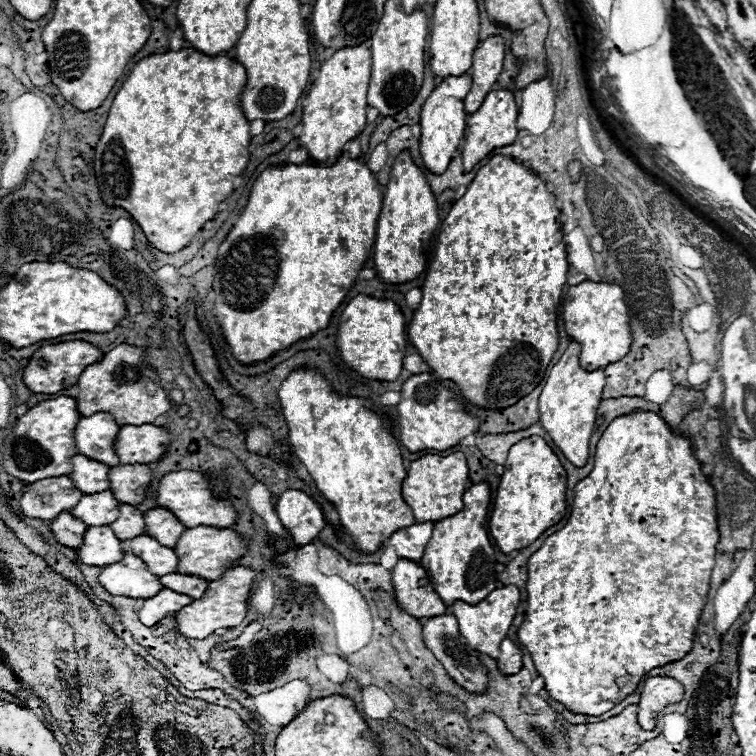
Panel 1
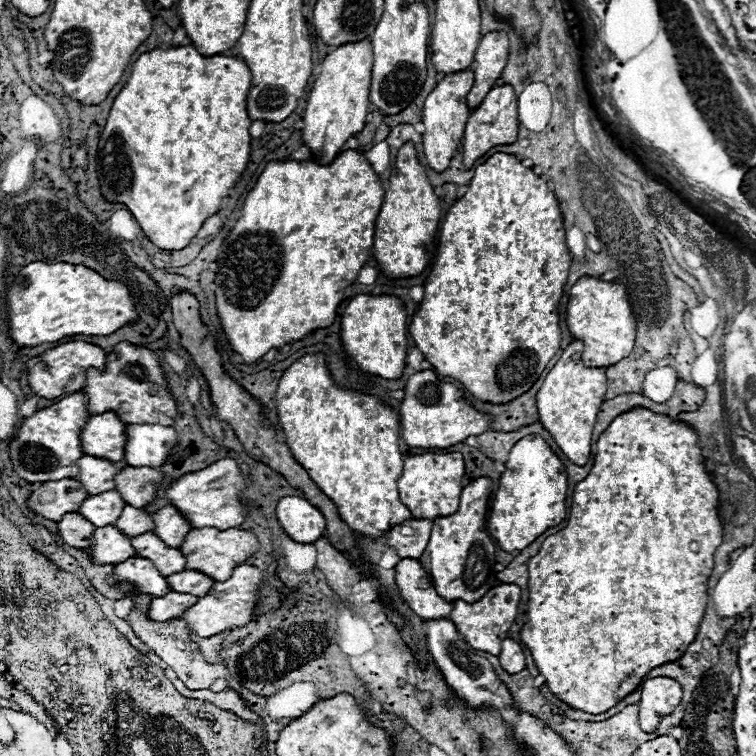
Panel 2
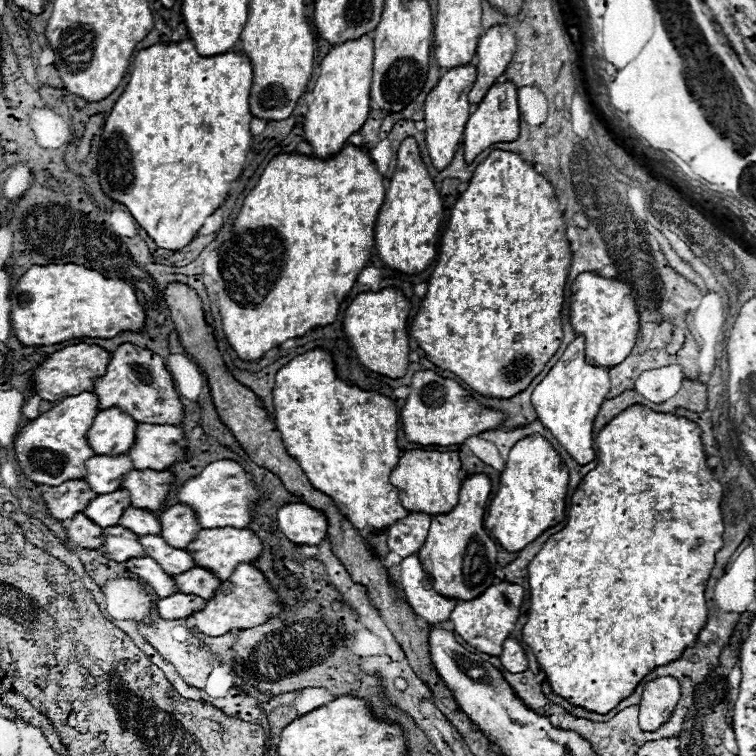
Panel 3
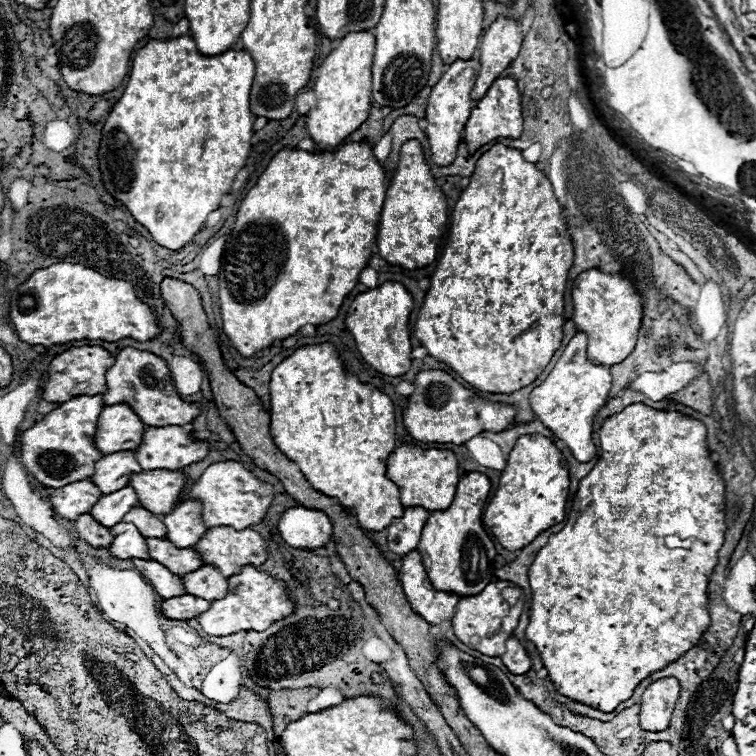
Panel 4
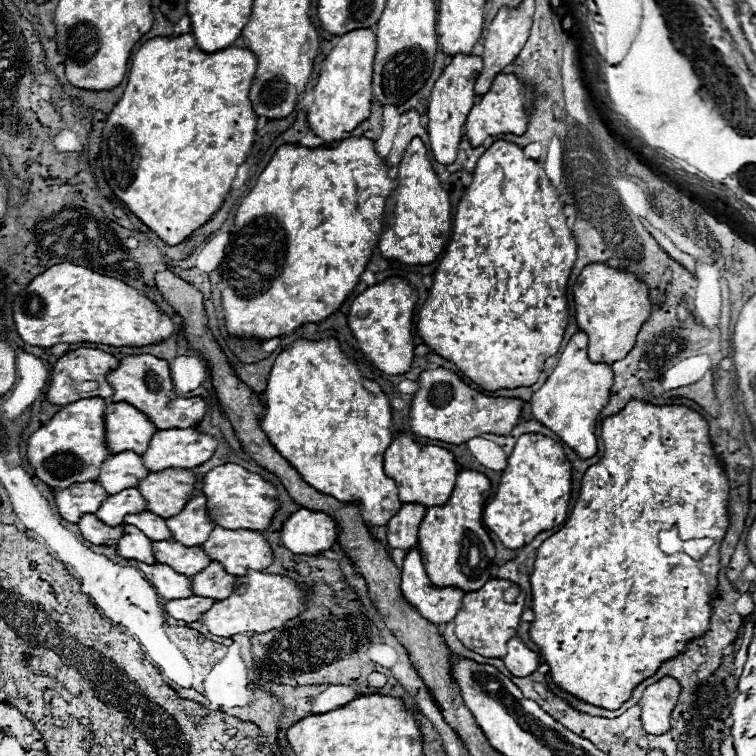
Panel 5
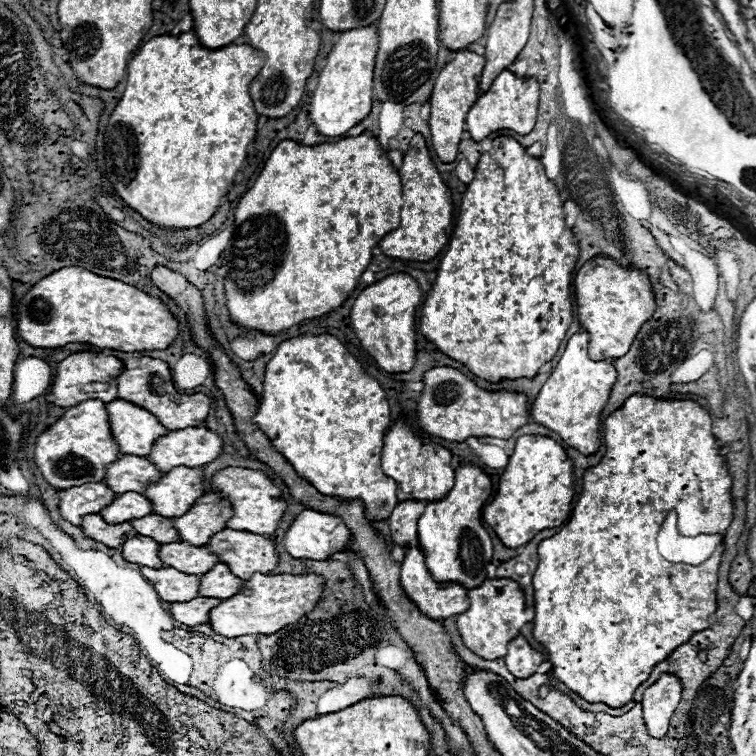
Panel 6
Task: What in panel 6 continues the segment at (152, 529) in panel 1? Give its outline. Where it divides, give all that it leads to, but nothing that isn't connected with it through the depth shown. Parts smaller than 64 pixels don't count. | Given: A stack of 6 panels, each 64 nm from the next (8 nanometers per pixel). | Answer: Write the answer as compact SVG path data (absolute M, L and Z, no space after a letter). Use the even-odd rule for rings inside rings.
M210 492L196 500L196 504L180 518L172 520L172 526L178 530L180 540L192 546L204 546L212 538L212 534L226 528L224 520L232 516L232 508L228 508L228 500L220 500L220 496L212 496Z

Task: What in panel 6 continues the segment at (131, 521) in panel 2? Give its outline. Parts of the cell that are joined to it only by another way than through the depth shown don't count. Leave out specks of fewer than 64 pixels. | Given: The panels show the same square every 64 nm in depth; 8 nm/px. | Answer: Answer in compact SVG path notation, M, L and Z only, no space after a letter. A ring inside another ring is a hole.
M152 514L152 516L144 516L140 520L128 520L132 524L132 528L142 534L142 536L150 536L160 544L168 544L168 542L180 542L180 536L176 536L176 530L172 528L172 520Z

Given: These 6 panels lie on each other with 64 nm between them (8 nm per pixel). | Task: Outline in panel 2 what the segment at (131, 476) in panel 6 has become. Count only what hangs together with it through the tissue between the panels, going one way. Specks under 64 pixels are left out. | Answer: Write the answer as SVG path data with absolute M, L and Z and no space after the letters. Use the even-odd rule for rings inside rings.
M82 456L76 460L78 476L76 480L82 484L82 488L88 494L102 494L108 490L114 490L114 474L120 472L126 464L112 464L104 458L94 456Z

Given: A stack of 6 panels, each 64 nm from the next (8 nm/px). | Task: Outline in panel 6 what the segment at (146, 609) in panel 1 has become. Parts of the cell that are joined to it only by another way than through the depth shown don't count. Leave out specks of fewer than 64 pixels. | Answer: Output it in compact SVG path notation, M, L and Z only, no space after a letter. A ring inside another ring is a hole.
M192 598L188 602L172 602L170 604L170 614L174 620L178 620L180 624L186 626L196 626L196 624L204 624L208 620L208 612L220 604L218 598Z

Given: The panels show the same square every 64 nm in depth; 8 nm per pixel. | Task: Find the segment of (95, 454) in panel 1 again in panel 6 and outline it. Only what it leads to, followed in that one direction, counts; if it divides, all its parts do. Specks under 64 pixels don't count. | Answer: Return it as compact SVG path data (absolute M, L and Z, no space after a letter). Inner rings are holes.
M114 400L106 404L108 422L120 454L148 456L158 436L166 436L168 430L146 410L126 400Z

